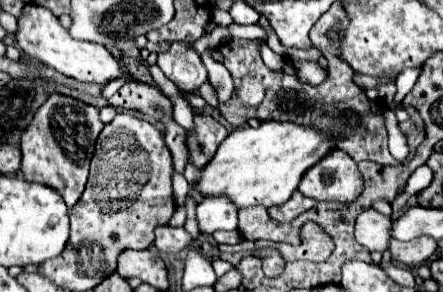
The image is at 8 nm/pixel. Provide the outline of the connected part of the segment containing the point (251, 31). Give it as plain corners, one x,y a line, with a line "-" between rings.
231,23
229,25
229,33
231,37
237,37
237,39
265,39
265,31
259,27
259,25
237,25
237,23

